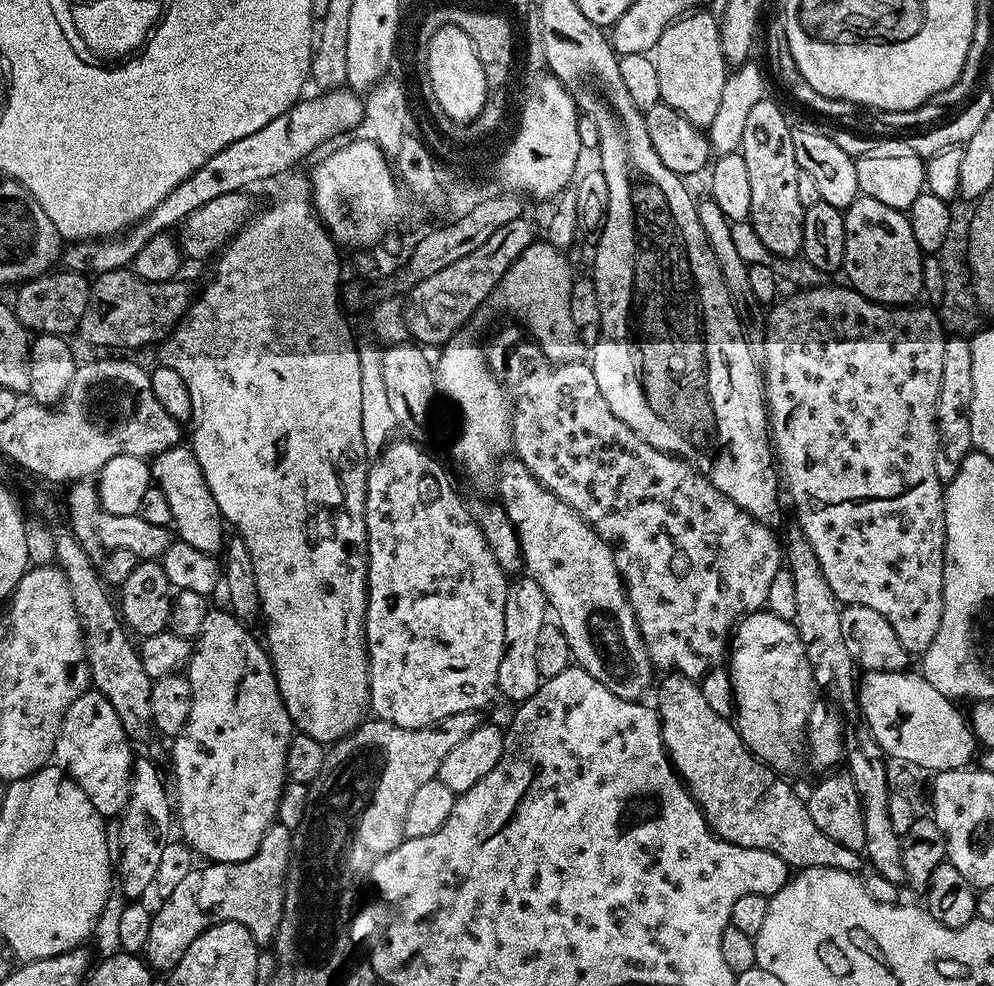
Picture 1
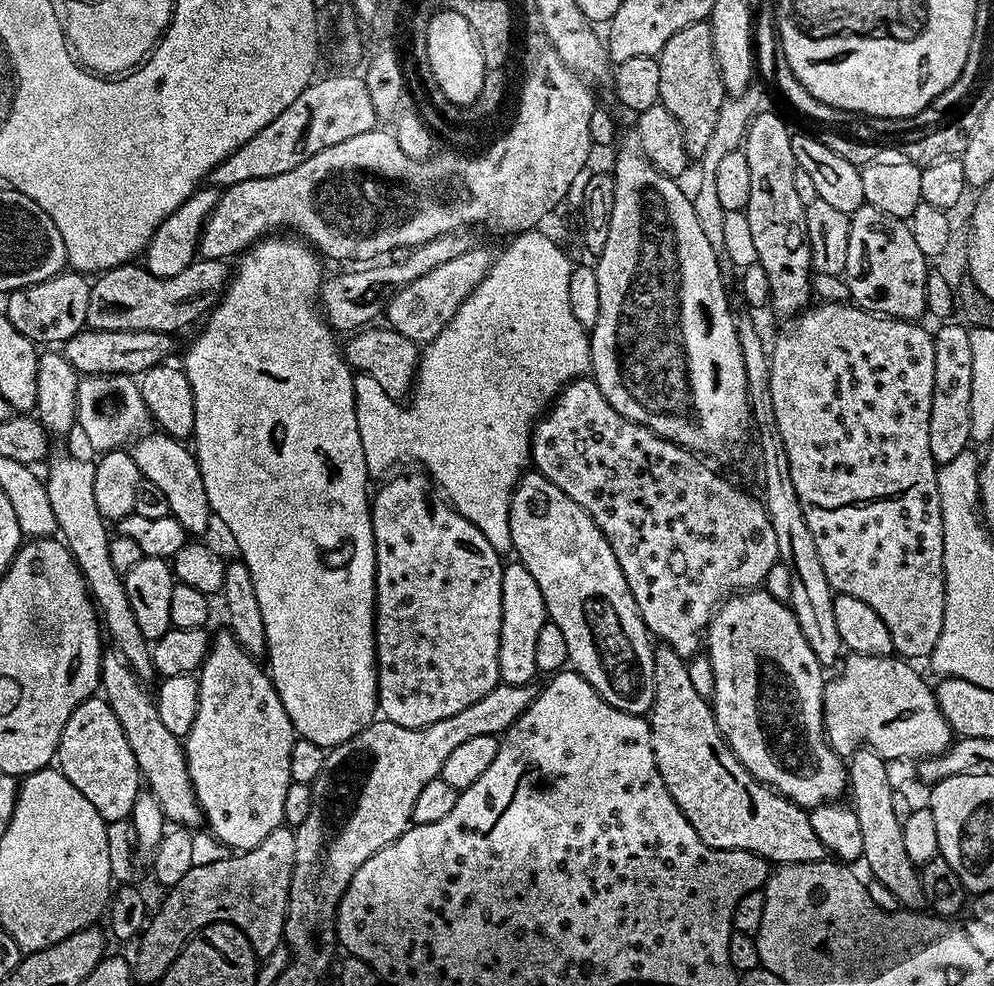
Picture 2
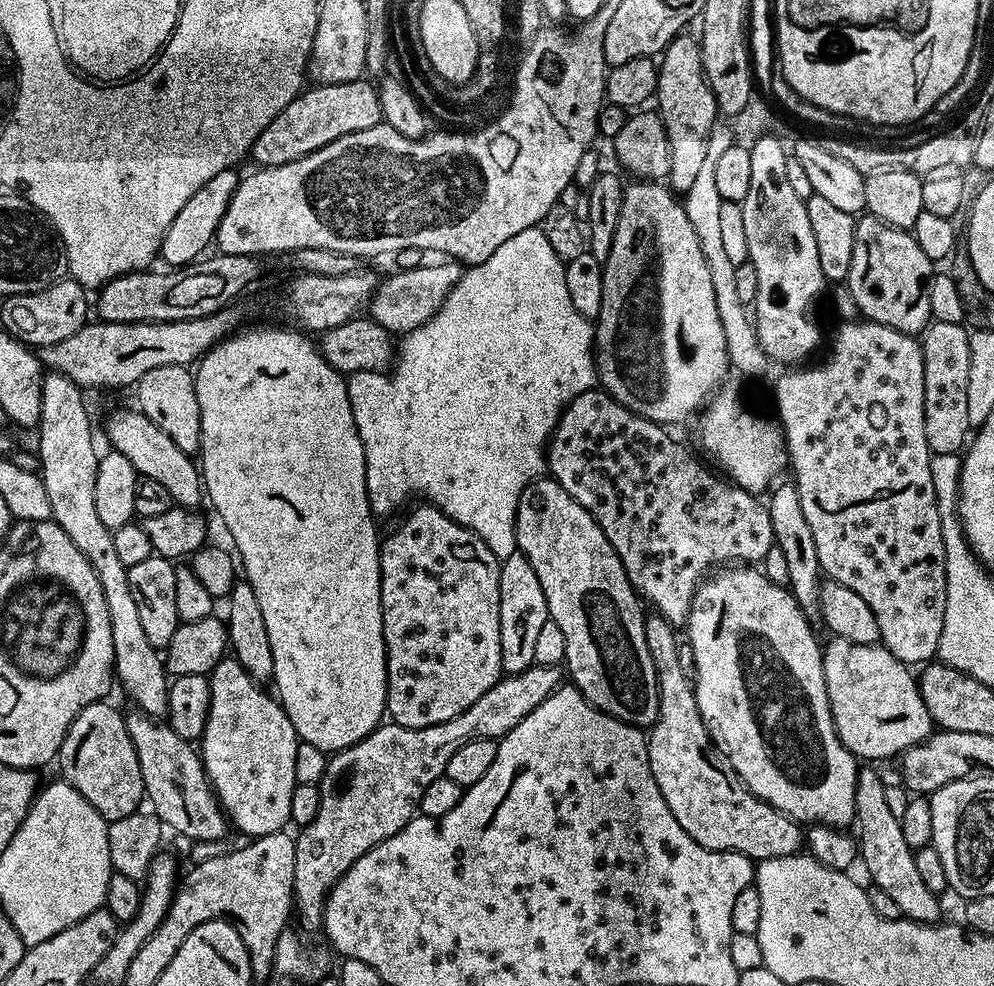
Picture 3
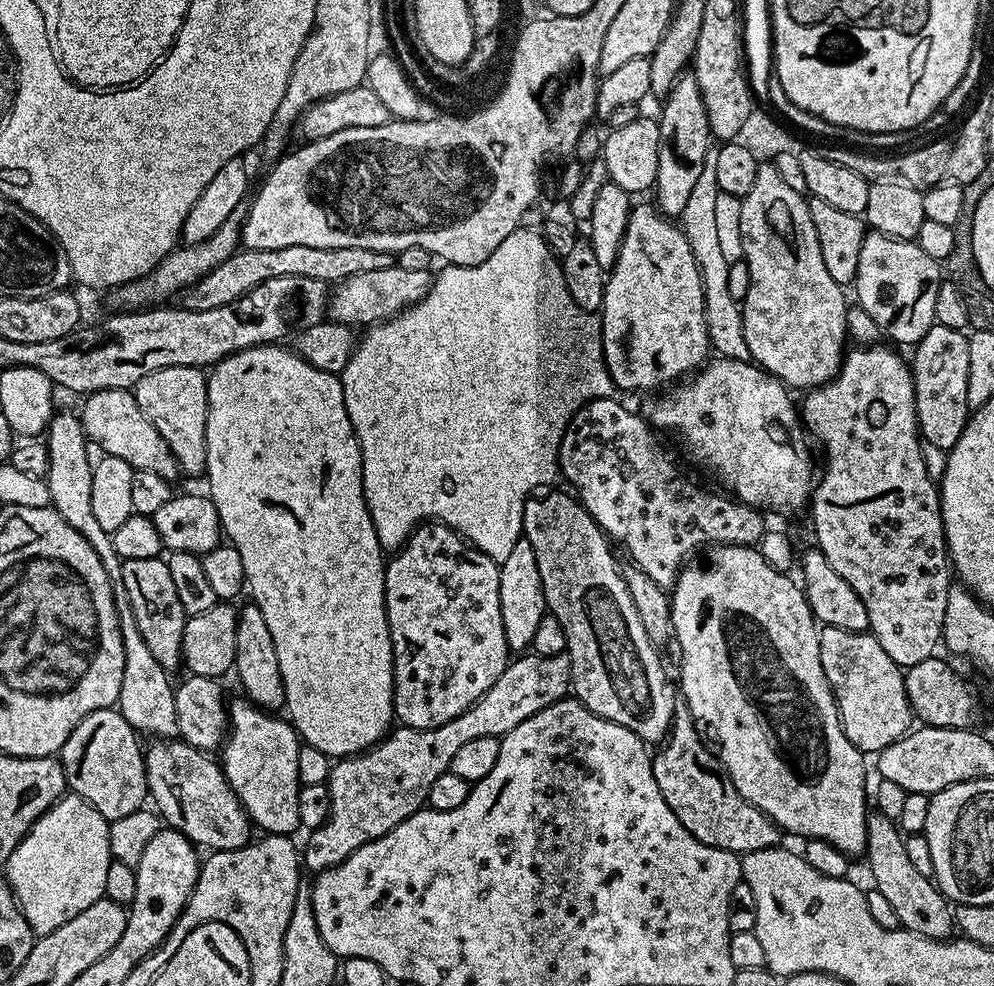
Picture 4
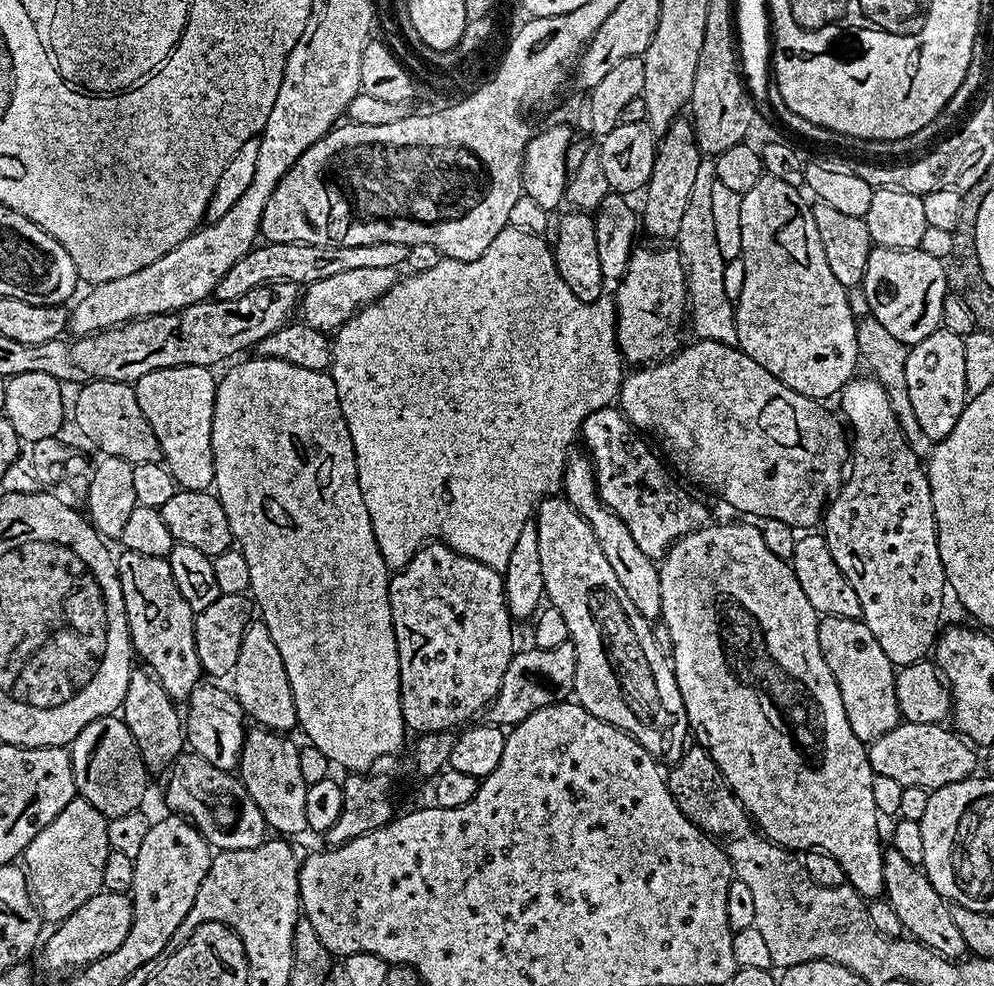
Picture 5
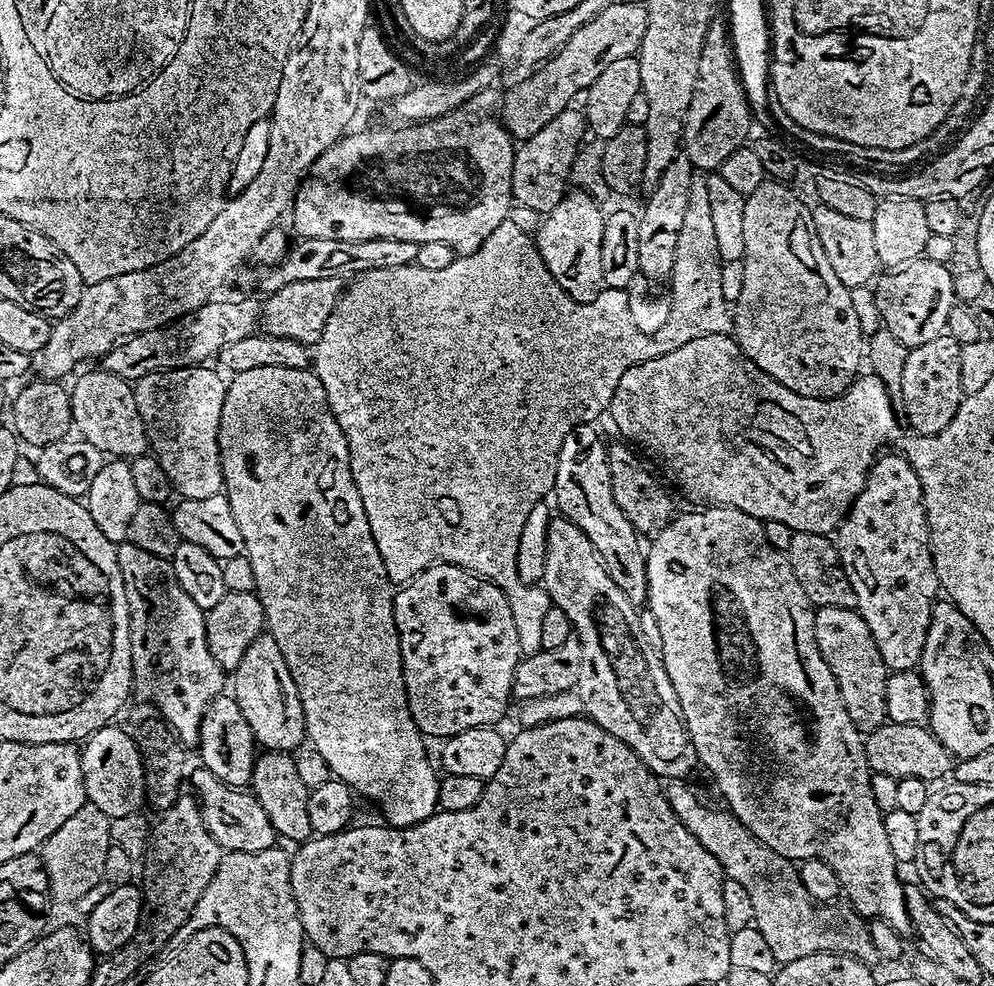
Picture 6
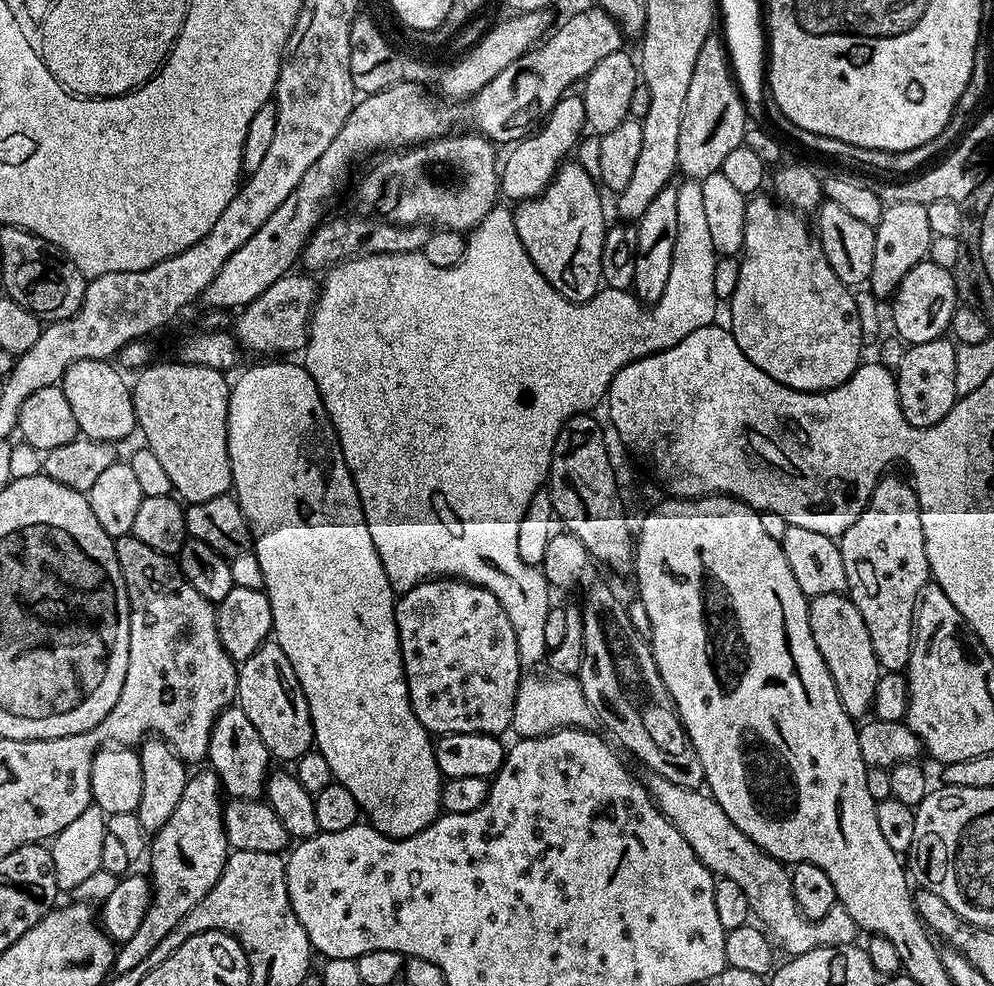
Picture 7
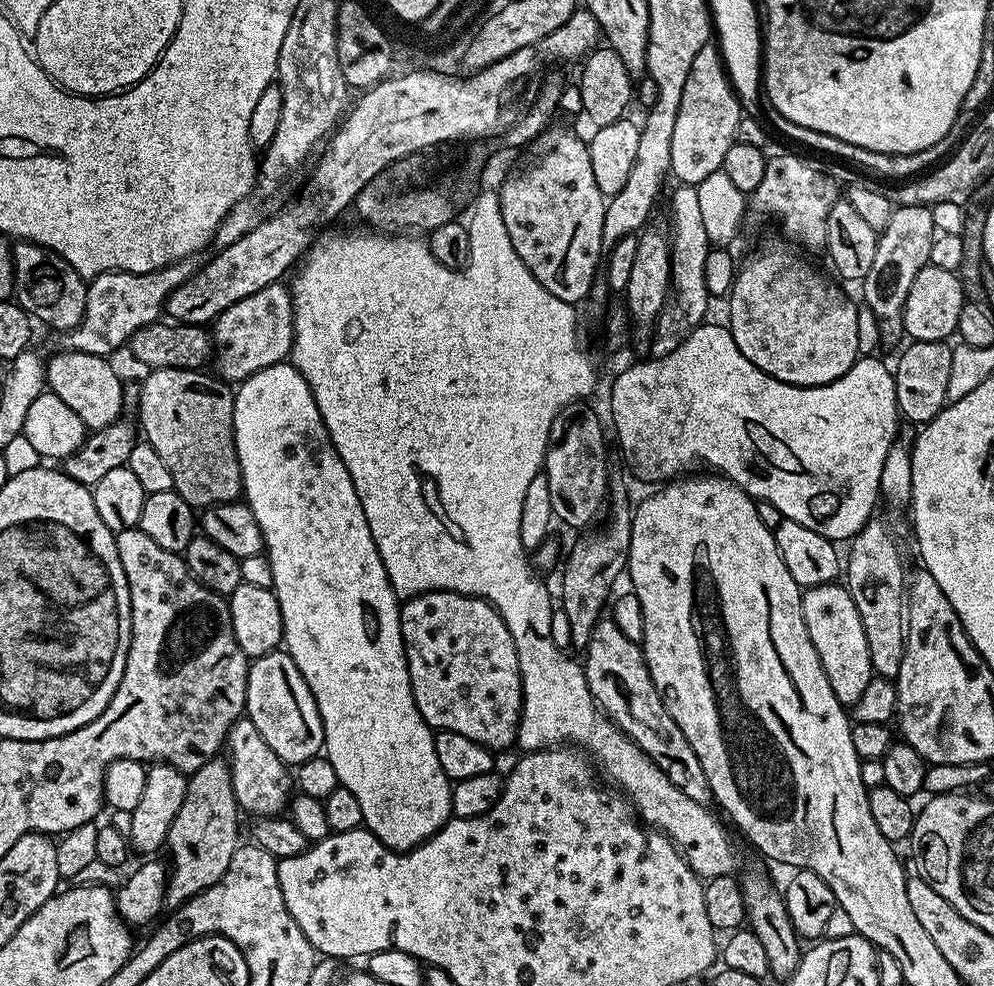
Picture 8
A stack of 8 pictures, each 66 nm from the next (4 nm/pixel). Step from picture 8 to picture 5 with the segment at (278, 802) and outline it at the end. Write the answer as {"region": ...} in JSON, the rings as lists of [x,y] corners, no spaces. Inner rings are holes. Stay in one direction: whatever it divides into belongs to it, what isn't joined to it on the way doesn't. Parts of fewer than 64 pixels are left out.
{"region":[[[201,682],[186,701],[186,715],[184,716],[184,734],[186,744],[191,751],[197,752],[206,762],[218,766],[218,770],[232,772],[239,765],[244,737],[246,735],[246,717],[242,706],[235,695],[227,687],[219,688],[219,683]]]}

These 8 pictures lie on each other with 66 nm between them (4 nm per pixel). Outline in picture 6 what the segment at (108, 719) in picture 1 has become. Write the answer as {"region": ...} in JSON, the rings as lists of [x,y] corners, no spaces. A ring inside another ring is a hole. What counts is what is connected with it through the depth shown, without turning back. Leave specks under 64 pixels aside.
{"region":[[[116,727],[99,728],[83,741],[80,748],[82,782],[87,803],[98,806],[98,810],[102,810],[102,814],[106,814],[109,820],[140,812],[146,804],[144,767],[133,733],[123,732]]]}

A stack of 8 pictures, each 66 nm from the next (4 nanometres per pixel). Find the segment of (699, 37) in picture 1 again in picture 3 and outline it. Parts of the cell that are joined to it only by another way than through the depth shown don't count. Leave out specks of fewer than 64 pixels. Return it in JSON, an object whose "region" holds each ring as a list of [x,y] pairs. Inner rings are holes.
{"region":[[[695,35],[675,36],[658,60],[655,107],[664,123],[668,139],[667,183],[676,194],[683,194],[694,186],[694,178],[705,159],[711,128],[718,122],[716,99],[704,77],[700,41]]]}

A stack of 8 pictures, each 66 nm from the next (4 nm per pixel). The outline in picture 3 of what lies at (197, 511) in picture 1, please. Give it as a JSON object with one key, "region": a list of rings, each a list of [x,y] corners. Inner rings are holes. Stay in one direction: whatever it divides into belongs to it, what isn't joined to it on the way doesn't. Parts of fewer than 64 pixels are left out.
{"region":[[[139,410],[133,412],[116,412],[108,420],[108,440],[111,451],[122,454],[122,458],[130,461],[130,466],[141,476],[154,478],[154,482],[160,483],[170,498],[182,508],[199,509],[202,497],[205,495],[202,483],[202,473],[197,461],[189,453],[178,450],[174,441],[158,430],[150,418],[146,418]]]}

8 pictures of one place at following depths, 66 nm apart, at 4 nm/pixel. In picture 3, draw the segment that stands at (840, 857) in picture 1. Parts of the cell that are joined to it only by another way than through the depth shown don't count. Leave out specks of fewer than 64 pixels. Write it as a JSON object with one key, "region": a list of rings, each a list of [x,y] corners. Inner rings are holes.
{"region":[[[659,614],[645,615],[646,650],[650,650],[650,662],[654,662],[658,686],[658,718],[651,724],[646,736],[648,765],[650,774],[654,774],[654,782],[658,782],[658,790],[662,790],[662,798],[666,798],[666,806],[670,806],[670,814],[674,814],[674,818],[678,818],[678,826],[682,826],[682,830],[686,830],[686,834],[690,834],[690,838],[694,838],[694,842],[706,850],[737,852],[749,856],[754,862],[797,855],[802,848],[801,825],[748,791],[742,778],[738,778],[734,766],[730,766],[728,759],[713,744],[712,736],[698,710],[693,677],[681,665],[681,641],[676,640],[676,632],[677,629],[666,617]]]}

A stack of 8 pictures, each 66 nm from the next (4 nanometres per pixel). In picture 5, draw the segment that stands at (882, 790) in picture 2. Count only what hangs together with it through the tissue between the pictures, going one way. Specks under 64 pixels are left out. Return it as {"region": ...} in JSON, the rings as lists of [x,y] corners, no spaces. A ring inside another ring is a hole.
{"region":[[[887,847],[883,856],[883,882],[885,899],[891,902],[902,922],[905,933],[920,944],[926,945],[948,960],[960,961],[968,952],[965,939],[959,933],[958,926],[951,920],[948,905],[943,896],[934,890],[928,876],[915,864],[899,854],[893,847]]]}

